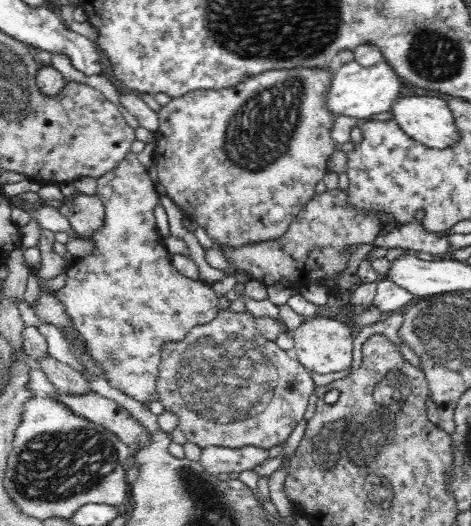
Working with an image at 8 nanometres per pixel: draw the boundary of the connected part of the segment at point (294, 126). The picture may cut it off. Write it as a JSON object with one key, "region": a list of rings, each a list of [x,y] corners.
{"region":[[[327,67],[267,70],[261,74],[243,77],[232,87],[219,90],[199,89],[184,94],[182,97],[173,98],[158,111],[159,128],[155,131],[154,148],[154,165],[158,172],[158,180],[165,187],[168,197],[179,206],[182,214],[193,216],[197,224],[204,228],[212,238],[215,246],[239,248],[281,238],[287,232],[293,219],[299,215],[303,206],[313,198],[313,194],[317,192],[317,184],[328,172],[327,160],[336,150],[333,128],[340,118],[335,113],[331,113],[327,105],[323,105],[329,86],[331,86],[331,69]]]}

